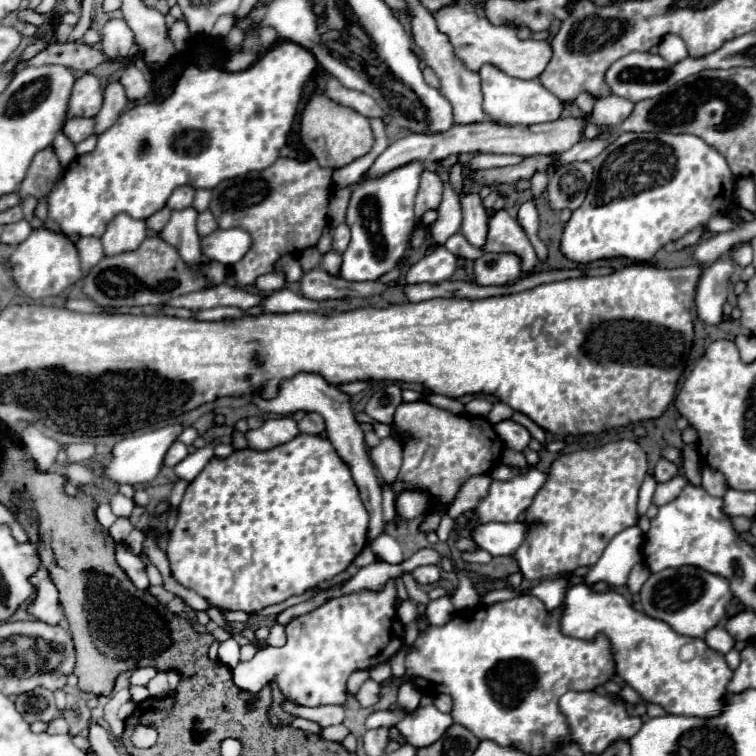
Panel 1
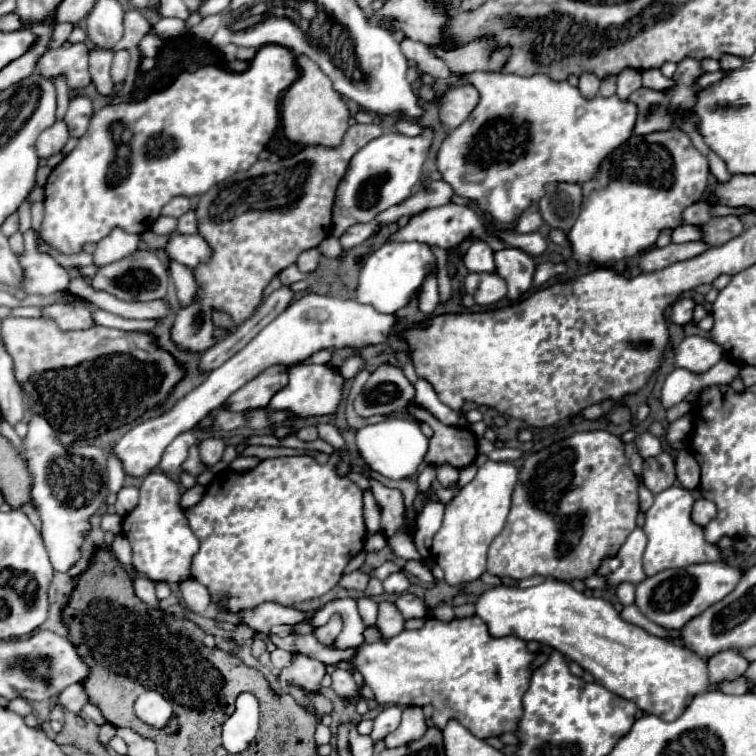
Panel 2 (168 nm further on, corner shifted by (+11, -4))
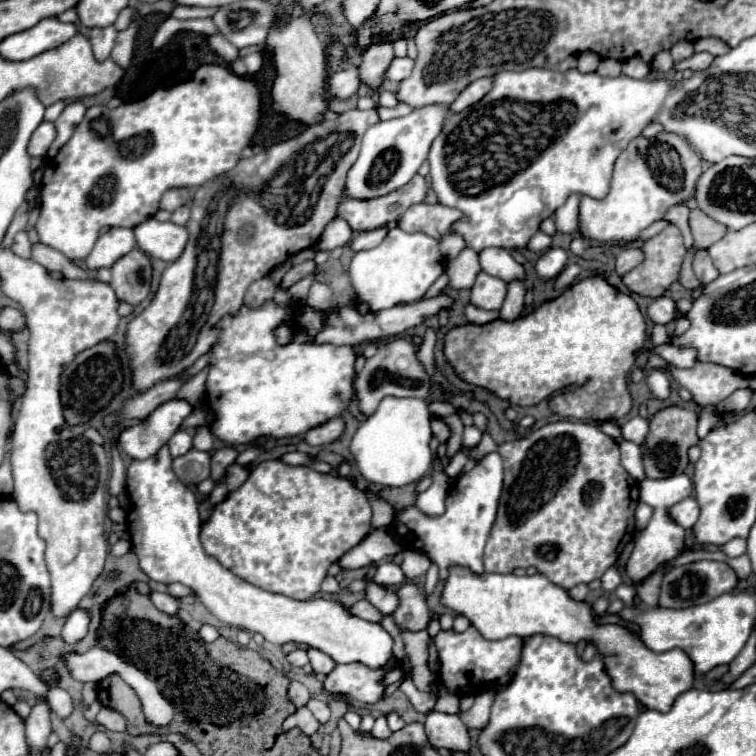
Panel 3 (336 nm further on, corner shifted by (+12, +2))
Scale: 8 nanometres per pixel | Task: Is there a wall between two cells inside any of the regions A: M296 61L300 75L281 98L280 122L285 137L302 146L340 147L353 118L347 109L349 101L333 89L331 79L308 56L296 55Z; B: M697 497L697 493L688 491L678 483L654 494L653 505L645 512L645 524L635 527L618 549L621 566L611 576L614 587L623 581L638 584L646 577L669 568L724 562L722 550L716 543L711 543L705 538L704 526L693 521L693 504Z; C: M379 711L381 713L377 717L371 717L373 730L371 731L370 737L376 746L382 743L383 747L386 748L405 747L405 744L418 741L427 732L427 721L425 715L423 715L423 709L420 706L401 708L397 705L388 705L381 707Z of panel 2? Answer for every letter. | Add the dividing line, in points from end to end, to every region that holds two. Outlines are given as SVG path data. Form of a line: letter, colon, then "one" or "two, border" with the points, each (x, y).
A: one
B: two, border (642, 527), (646, 537), (646, 545), (641, 555), (641, 565), (646, 576)
C: two, border (404, 708), (401, 713), (400, 722), (382, 742)

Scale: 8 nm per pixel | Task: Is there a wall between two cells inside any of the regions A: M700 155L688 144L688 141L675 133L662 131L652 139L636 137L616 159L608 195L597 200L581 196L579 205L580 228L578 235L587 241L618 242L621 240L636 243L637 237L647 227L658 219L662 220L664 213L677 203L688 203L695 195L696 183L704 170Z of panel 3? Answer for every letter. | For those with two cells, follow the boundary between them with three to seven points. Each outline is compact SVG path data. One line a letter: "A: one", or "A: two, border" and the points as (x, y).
A: one

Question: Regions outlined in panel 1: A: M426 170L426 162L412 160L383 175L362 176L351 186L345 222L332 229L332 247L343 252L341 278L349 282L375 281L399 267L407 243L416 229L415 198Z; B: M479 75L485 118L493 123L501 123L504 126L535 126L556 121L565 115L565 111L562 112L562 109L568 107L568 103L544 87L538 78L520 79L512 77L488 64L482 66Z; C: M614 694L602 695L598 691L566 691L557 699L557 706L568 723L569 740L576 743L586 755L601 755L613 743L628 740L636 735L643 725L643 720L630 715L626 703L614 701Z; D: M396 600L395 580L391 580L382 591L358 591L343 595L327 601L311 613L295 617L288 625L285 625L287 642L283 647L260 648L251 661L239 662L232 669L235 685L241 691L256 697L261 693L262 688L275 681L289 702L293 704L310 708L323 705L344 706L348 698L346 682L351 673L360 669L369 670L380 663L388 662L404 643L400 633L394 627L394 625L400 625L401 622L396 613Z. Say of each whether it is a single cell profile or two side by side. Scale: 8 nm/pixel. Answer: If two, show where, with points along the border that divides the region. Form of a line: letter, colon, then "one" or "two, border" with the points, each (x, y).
A: two, border (344, 222), (349, 226), (350, 240), (343, 252)
B: one
C: one
D: one

